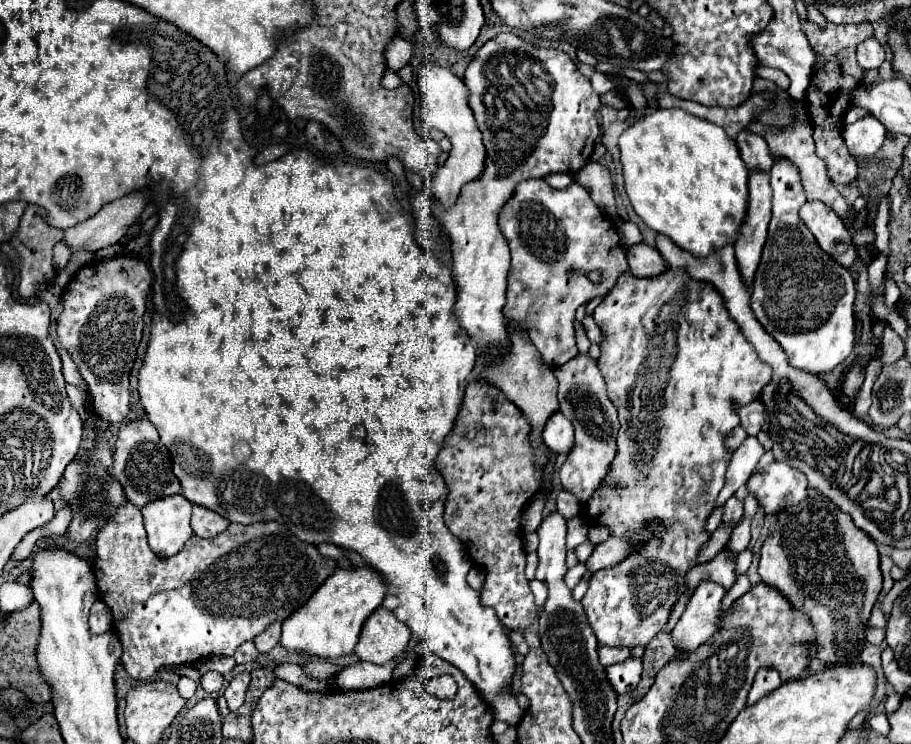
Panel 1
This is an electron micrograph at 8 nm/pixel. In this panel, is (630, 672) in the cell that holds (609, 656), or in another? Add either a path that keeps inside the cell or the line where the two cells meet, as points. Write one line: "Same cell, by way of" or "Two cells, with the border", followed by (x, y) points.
Two cells, with the border (605, 667), (611, 666), (612, 664), (619, 664), (620, 662), (623, 662), (624, 660), (627, 660), (630, 657)

